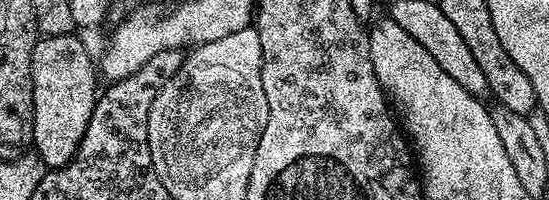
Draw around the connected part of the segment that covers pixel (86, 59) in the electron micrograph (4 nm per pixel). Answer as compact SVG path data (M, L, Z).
M79 34L46 35L37 38L32 58L34 85L34 133L32 147L45 168L65 167L80 148L86 125L96 108L98 67L94 55L79 39Z

